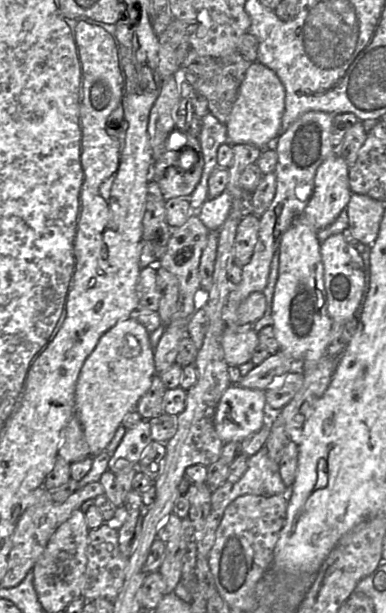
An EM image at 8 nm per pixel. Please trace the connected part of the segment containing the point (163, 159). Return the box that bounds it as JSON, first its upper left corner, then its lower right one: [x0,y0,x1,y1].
[151,128,203,200]

